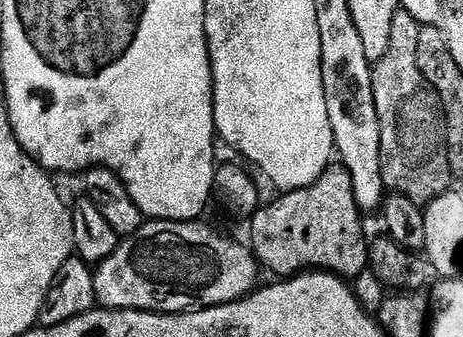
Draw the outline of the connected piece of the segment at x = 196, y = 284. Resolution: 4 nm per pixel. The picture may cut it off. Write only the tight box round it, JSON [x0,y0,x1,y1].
[93,219,259,315]

